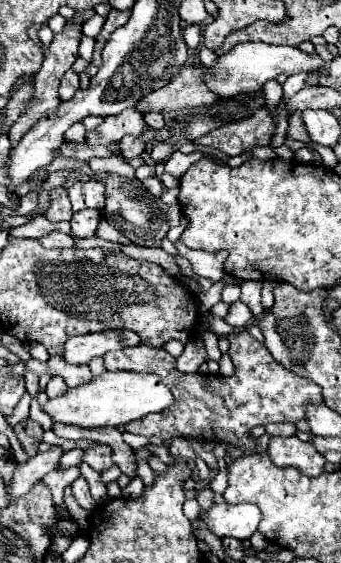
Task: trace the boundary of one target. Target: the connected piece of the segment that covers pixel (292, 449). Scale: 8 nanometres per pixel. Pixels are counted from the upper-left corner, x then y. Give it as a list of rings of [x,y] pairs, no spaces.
[[[296,436],[270,438],[266,452],[276,466],[296,466],[308,476],[320,476],[324,472],[324,456],[318,454],[310,442],[302,442]]]

